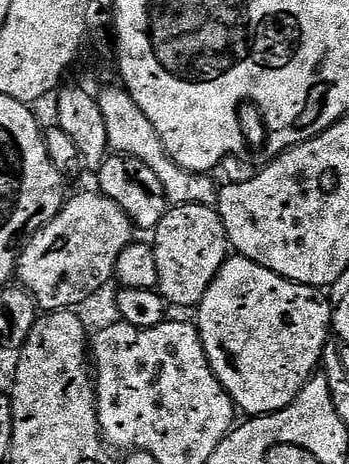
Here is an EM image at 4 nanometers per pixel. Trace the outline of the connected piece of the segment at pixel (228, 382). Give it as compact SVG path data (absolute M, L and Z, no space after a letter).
M237 255L227 256L204 299L196 306L196 313L196 328L208 363L235 406L246 415L275 413L293 403L319 368L322 349L332 333L332 306L321 288L298 285Z

